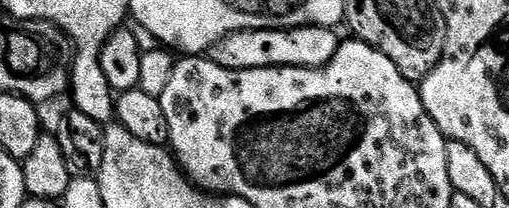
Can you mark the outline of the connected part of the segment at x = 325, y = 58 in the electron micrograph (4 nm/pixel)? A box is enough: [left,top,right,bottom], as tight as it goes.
[209,25,341,69]

